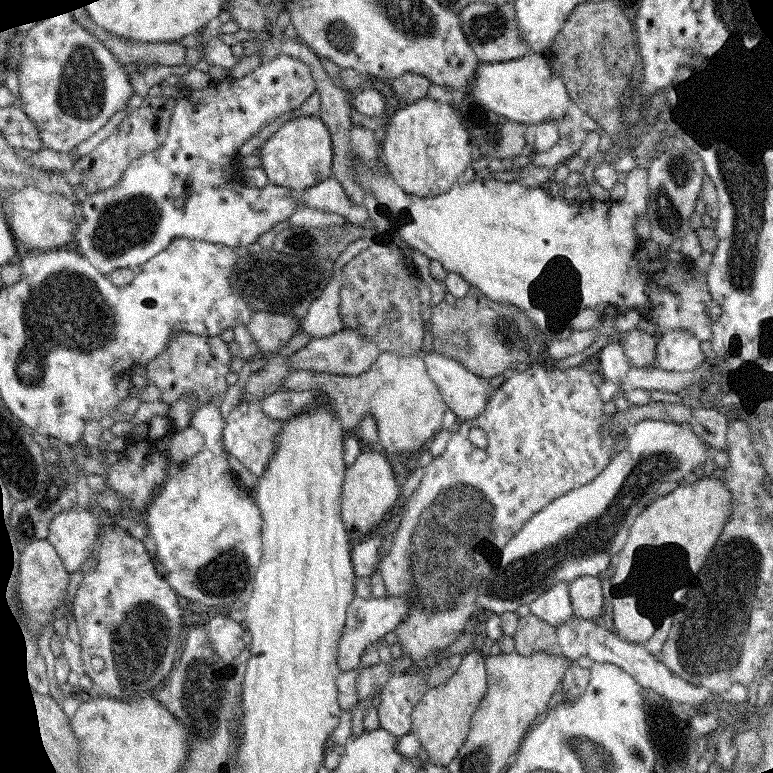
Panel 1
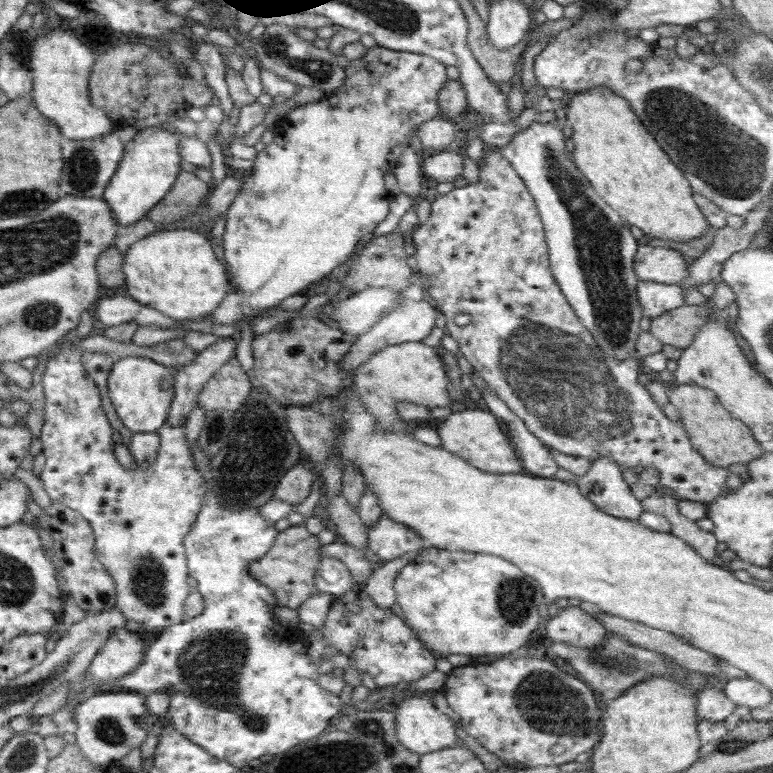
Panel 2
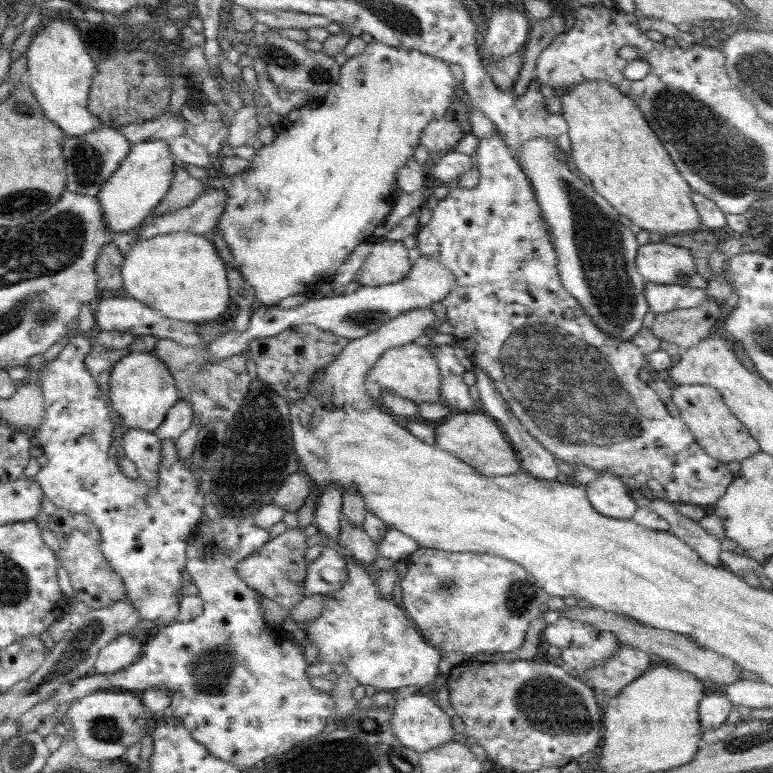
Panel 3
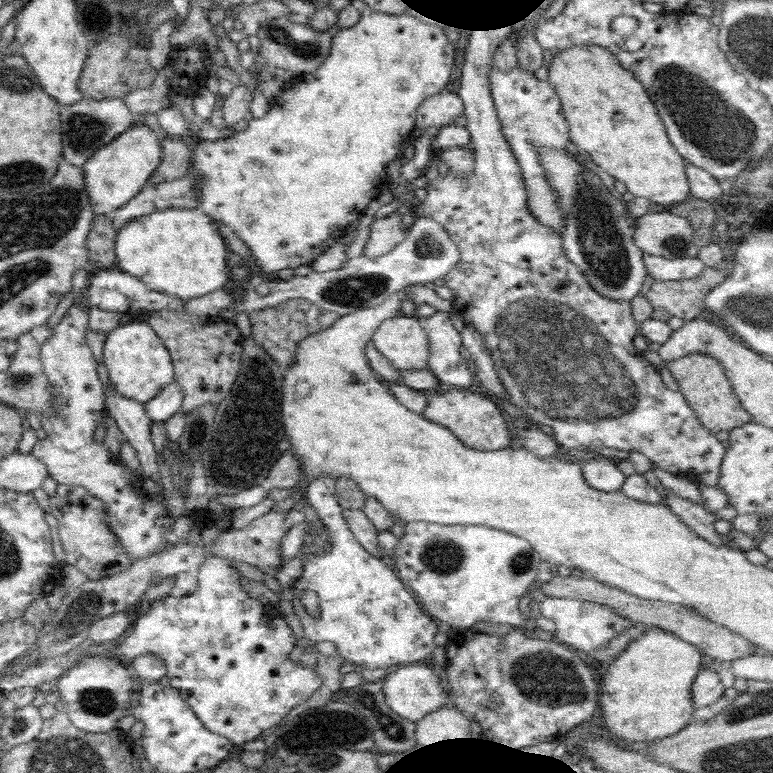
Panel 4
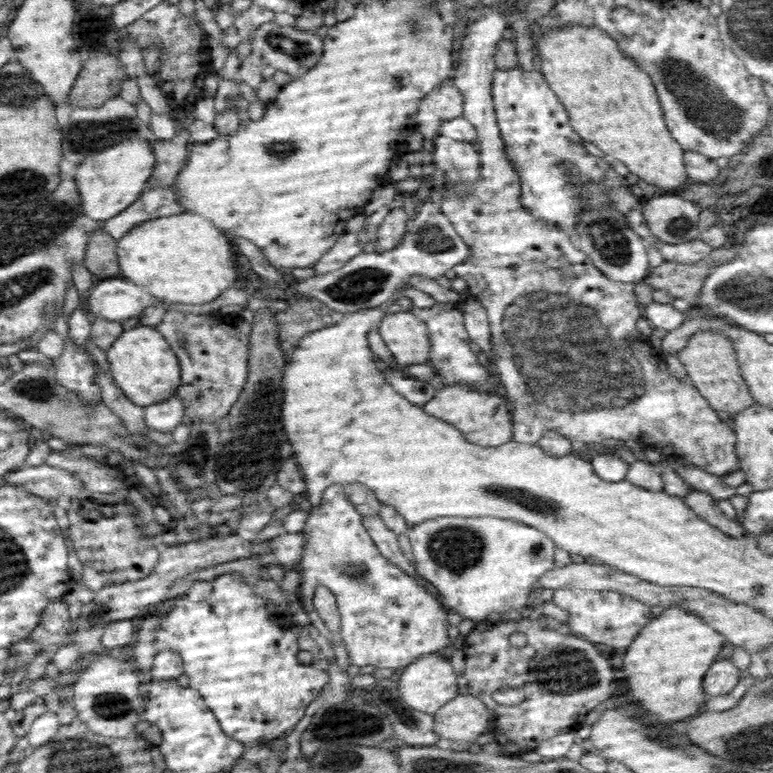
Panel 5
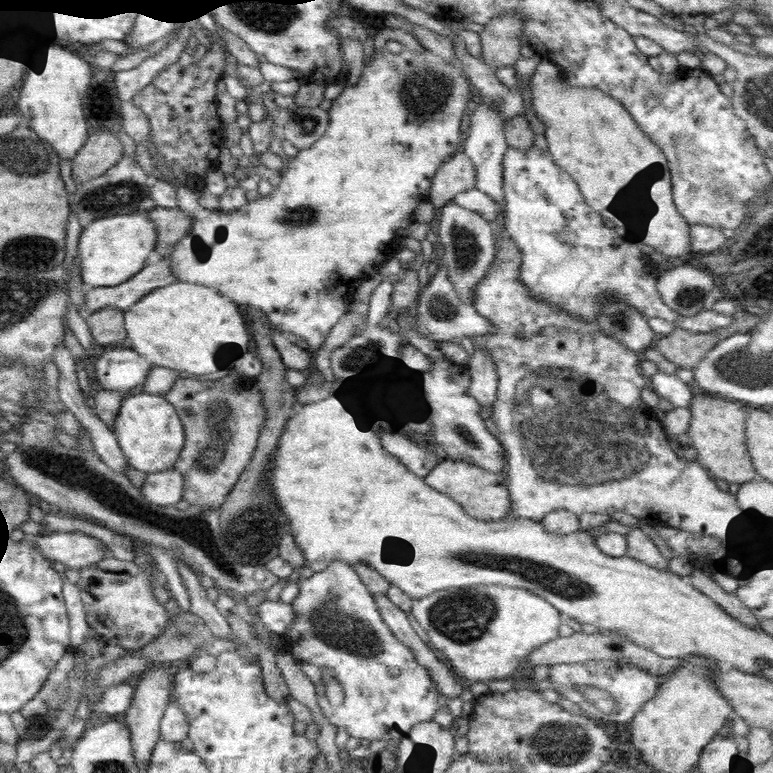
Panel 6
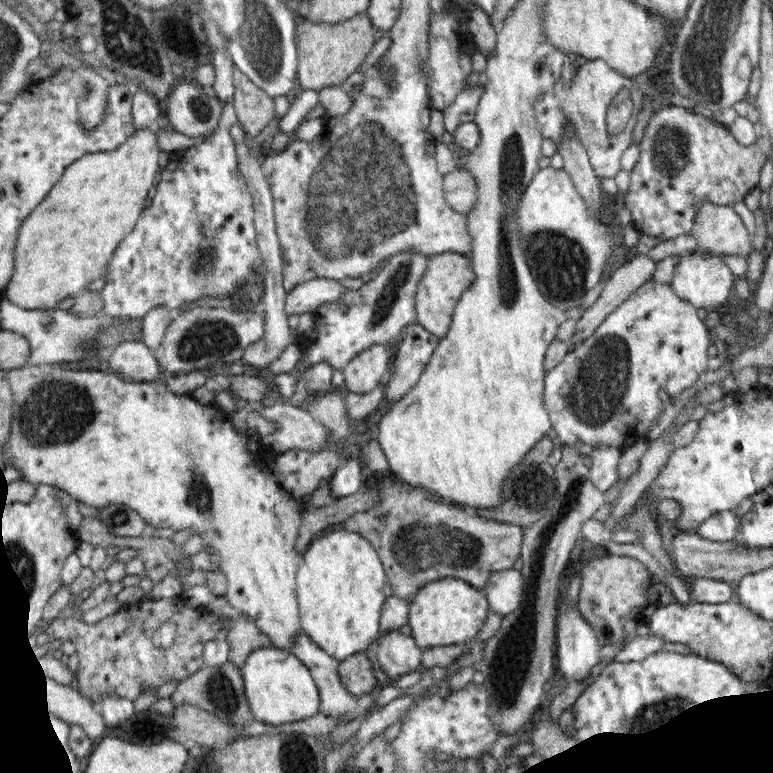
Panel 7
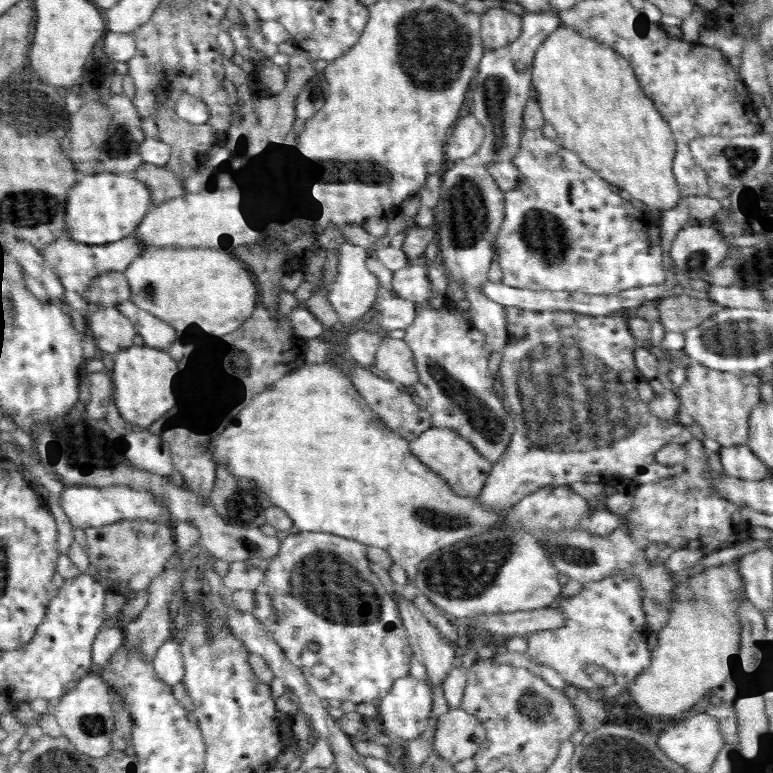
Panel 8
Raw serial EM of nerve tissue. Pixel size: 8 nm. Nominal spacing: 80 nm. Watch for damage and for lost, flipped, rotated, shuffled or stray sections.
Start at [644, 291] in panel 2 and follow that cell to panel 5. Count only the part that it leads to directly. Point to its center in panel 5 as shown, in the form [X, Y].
[694, 251]

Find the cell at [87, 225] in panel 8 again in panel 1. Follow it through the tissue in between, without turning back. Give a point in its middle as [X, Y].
[525, 90]

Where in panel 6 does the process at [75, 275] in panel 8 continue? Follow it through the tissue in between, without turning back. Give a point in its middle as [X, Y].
[157, 273]

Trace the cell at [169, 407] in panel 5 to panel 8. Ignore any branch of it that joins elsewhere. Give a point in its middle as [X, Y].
[147, 451]

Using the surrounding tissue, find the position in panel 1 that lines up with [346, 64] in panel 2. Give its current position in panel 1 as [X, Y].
[678, 244]

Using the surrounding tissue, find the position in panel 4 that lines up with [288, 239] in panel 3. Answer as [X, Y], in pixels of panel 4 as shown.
[282, 211]

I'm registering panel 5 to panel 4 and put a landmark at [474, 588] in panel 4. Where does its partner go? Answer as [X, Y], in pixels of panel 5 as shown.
[487, 580]

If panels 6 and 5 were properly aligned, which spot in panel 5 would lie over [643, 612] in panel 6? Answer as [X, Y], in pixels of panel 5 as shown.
[640, 540]

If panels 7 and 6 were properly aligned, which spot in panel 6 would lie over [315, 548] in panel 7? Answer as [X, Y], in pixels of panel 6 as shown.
[239, 315]

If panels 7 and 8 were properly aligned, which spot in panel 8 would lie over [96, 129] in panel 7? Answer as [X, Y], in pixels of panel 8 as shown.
[697, 157]

